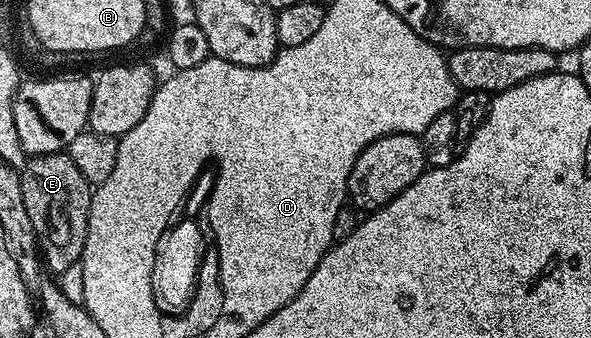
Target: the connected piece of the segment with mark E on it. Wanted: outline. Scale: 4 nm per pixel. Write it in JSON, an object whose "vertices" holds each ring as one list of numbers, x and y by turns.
{"vertices":[[56,153,54,155,37,155,26,160,19,176,21,193,25,197,25,209,29,209,29,218,33,221,33,229,37,233,39,250,46,270,67,271,71,266,78,264,83,257,85,237,87,236,87,218,91,208,92,184,73,165,70,154]]}

